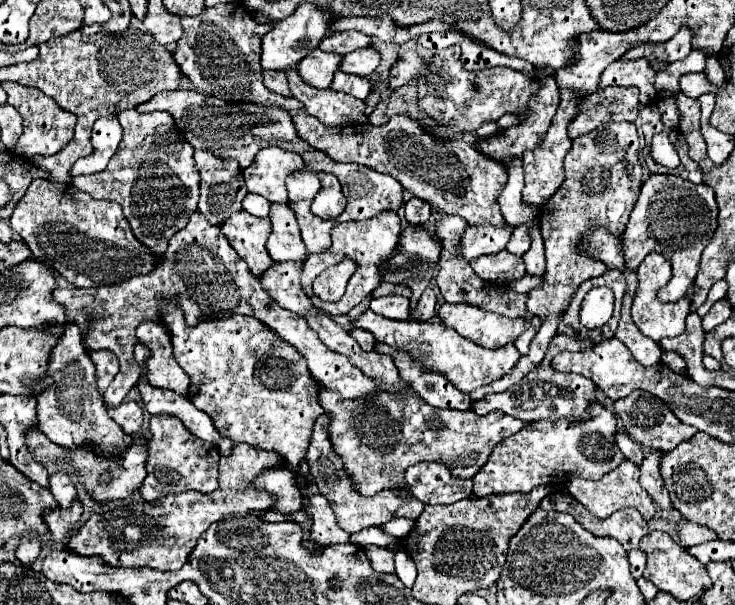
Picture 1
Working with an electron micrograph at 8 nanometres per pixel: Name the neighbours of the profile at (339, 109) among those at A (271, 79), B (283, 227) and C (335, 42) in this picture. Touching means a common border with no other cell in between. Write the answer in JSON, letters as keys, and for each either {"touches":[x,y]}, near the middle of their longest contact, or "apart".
{"A":{"touches":[288,82]},"B":"apart","C":"apart"}

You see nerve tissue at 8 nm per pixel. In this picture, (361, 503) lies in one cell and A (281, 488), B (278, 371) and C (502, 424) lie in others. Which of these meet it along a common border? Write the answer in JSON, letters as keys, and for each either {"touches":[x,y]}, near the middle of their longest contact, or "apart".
{"A":"apart","B":{"touches":[311,433]},"C":{"touches":[344,467]}}

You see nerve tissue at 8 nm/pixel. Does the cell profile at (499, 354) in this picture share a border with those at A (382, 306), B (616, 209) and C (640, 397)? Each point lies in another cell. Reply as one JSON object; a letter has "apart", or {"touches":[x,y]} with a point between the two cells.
{"A":{"touches":[385,316]},"B":{"touches":[499,378]},"C":"apart"}

